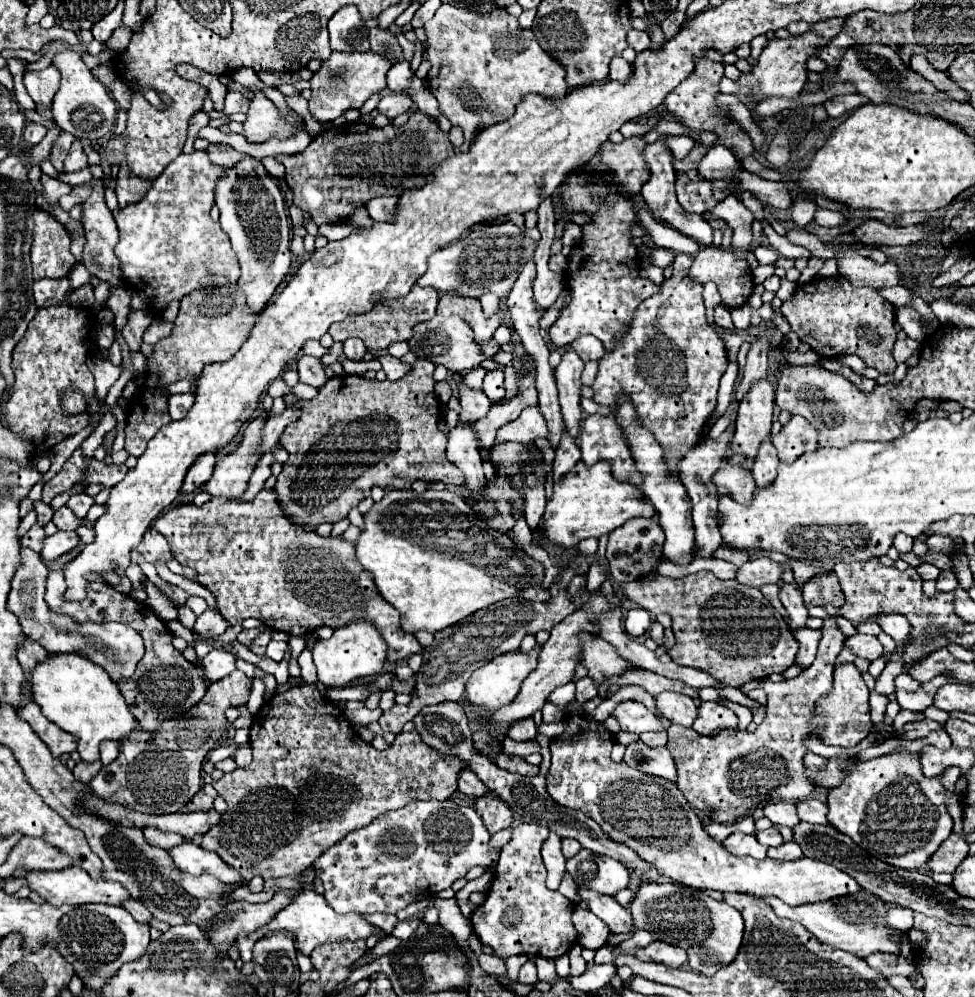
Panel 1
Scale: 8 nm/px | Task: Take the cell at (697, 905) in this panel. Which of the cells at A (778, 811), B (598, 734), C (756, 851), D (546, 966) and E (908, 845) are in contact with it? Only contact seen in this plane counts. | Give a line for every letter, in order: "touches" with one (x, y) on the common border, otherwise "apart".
A: apart
B: touches (688, 886)
C: apart
D: apart
E: apart

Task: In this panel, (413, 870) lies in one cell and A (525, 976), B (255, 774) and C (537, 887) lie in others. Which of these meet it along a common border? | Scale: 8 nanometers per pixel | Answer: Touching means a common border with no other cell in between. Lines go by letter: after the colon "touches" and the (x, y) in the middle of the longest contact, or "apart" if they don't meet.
A: apart
B: touches (376, 818)
C: touches (498, 859)

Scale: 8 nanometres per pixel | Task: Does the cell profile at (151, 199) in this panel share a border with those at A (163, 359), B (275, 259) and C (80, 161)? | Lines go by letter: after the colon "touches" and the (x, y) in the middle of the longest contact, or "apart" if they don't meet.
A: touches (208, 286)
B: touches (232, 249)
C: apart

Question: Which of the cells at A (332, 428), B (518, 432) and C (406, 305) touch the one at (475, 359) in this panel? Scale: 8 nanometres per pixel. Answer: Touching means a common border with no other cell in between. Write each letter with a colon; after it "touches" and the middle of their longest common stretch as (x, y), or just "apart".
A: touches (428, 359)
B: apart
C: touches (418, 324)

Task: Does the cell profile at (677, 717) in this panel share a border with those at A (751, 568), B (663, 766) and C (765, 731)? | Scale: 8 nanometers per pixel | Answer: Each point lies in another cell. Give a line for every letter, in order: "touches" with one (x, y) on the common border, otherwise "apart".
A: apart
B: apart
C: touches (682, 726)

